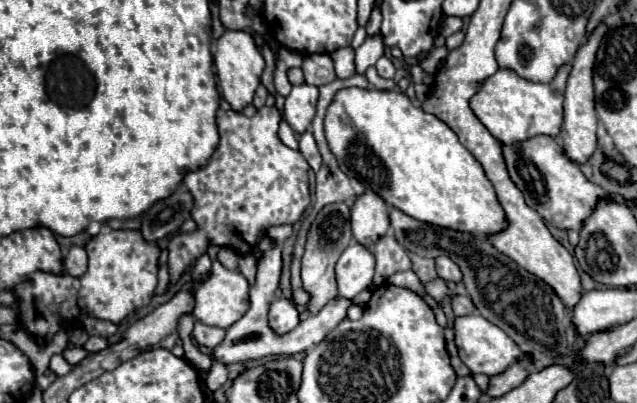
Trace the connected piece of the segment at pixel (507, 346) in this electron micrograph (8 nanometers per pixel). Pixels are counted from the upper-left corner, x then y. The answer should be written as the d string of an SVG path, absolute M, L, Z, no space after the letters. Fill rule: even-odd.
M482 315L458 317L454 323L454 331L456 331L458 355L470 367L472 373L484 373L488 377L500 375L500 371L506 371L522 355L520 347L516 347L516 343L512 343L512 339L508 339L508 335L500 331L500 327L488 323L488 319L484 319Z

